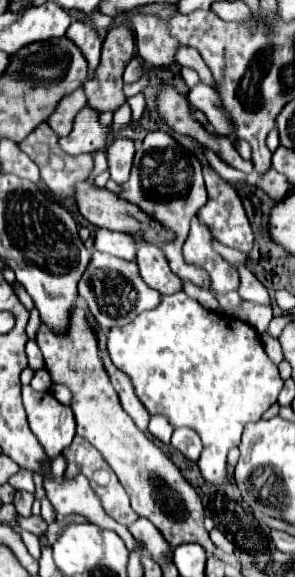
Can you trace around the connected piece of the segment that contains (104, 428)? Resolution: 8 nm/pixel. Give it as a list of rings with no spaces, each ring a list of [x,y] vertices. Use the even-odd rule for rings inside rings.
[[[74,308],[66,332],[60,336],[44,322],[38,328],[36,344],[40,346],[46,362],[46,370],[54,384],[62,384],[72,392],[70,408],[76,416],[76,434],[86,438],[110,464],[120,484],[132,498],[132,508],[138,516],[148,518],[166,538],[166,542],[176,548],[186,542],[200,544],[208,554],[214,552],[214,544],[202,524],[204,508],[196,490],[182,478],[180,470],[172,460],[144,434],[140,432],[132,418],[122,410],[116,390],[110,384],[108,372],[104,370],[96,334],[86,320],[86,308]]]

